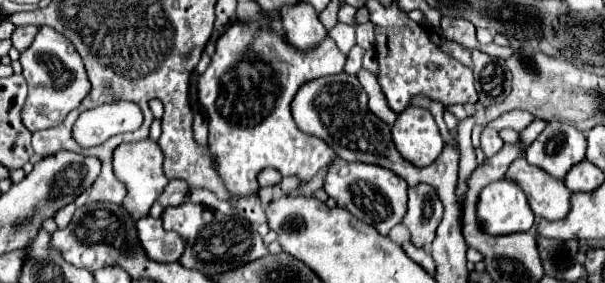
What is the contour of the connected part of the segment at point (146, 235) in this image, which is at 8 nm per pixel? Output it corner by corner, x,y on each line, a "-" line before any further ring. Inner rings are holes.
143,217
137,221
137,237
145,255
157,263
173,263
181,257
185,243
179,239
177,233
167,233
161,225
161,219

